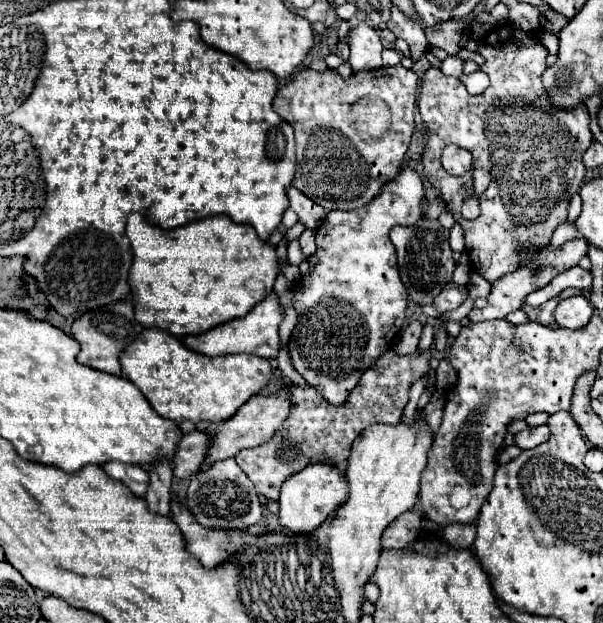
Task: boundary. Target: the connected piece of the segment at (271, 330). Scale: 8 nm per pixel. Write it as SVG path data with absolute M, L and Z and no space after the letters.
M275 293L267 295L261 303L257 303L257 307L253 307L243 319L235 319L229 323L223 323L207 333L201 335L189 335L183 339L183 343L201 355L207 357L219 357L219 355L231 355L231 353L249 353L249 355L257 355L257 357L277 357L279 353L279 323L283 321L283 307L279 305Z

